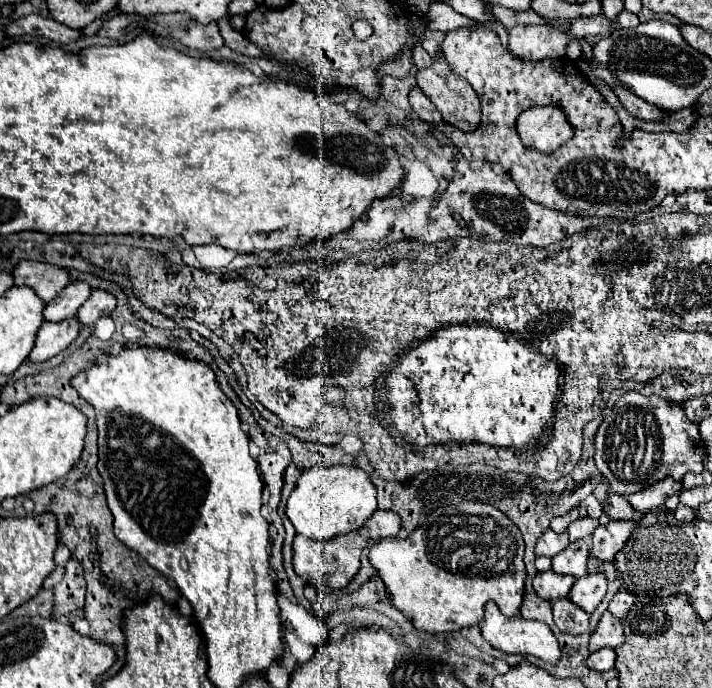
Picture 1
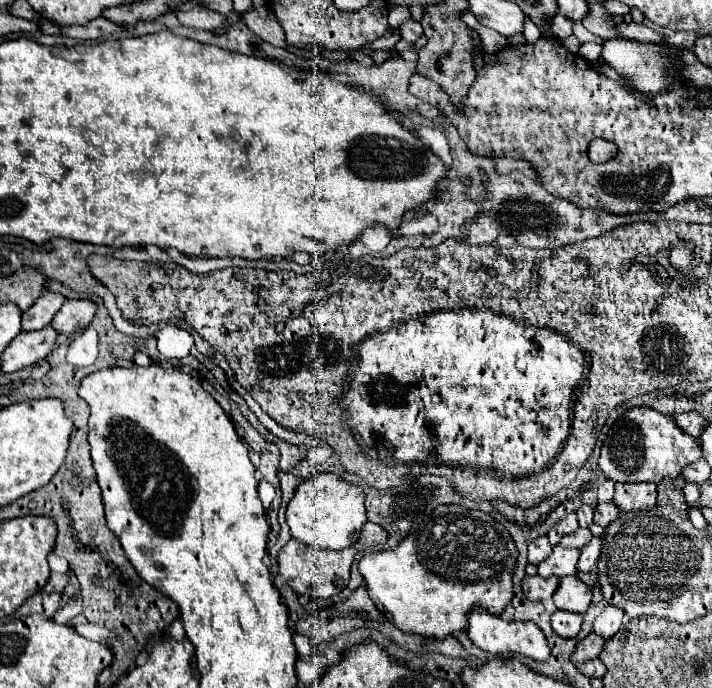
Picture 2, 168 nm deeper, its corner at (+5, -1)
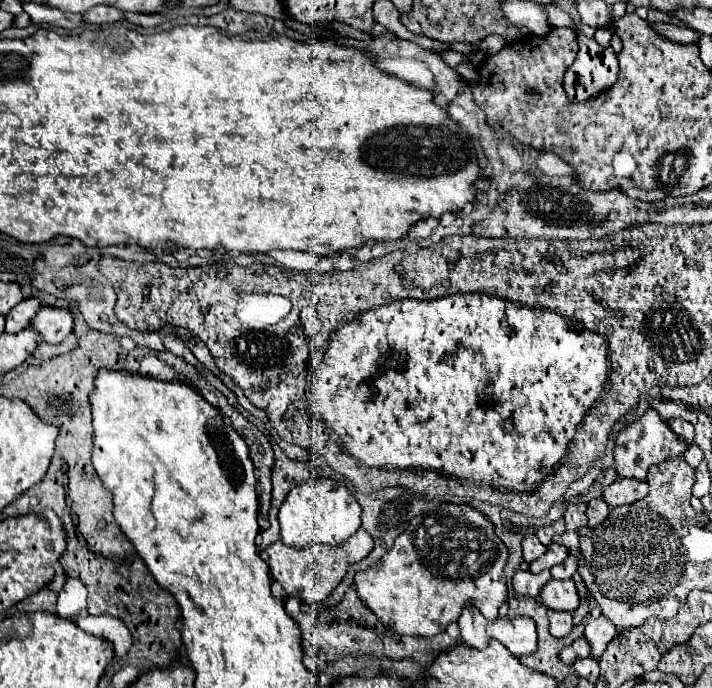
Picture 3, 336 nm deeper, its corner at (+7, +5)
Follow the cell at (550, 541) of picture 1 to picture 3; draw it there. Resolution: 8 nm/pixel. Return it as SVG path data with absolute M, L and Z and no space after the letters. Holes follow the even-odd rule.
M529 535L529 537L523 539L523 559L525 559L527 563L535 561L537 557L541 557L545 551L547 551L547 547L541 545L535 535Z

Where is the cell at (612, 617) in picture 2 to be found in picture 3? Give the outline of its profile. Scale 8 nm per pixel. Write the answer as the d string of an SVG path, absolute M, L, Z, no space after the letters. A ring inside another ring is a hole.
M603 615L593 617L587 621L583 635L589 641L591 647L591 657L599 661L599 657L603 655L607 643L615 637L615 625L611 625L611 621L607 621Z

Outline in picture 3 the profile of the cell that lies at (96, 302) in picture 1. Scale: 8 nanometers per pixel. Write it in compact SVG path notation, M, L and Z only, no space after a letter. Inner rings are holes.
M41 307L31 319L31 329L35 329L43 341L55 345L61 343L73 329L73 317L67 309Z

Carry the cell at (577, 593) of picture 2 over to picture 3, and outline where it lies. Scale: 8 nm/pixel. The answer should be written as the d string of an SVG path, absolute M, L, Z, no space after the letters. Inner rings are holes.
M551 579L539 593L539 601L551 611L575 611L579 607L579 597L573 579Z

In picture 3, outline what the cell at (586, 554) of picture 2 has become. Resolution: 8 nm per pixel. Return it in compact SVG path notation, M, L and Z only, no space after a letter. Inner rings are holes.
M569 555L563 563L551 567L551 577L553 579L571 579L575 571L577 571L577 555Z

